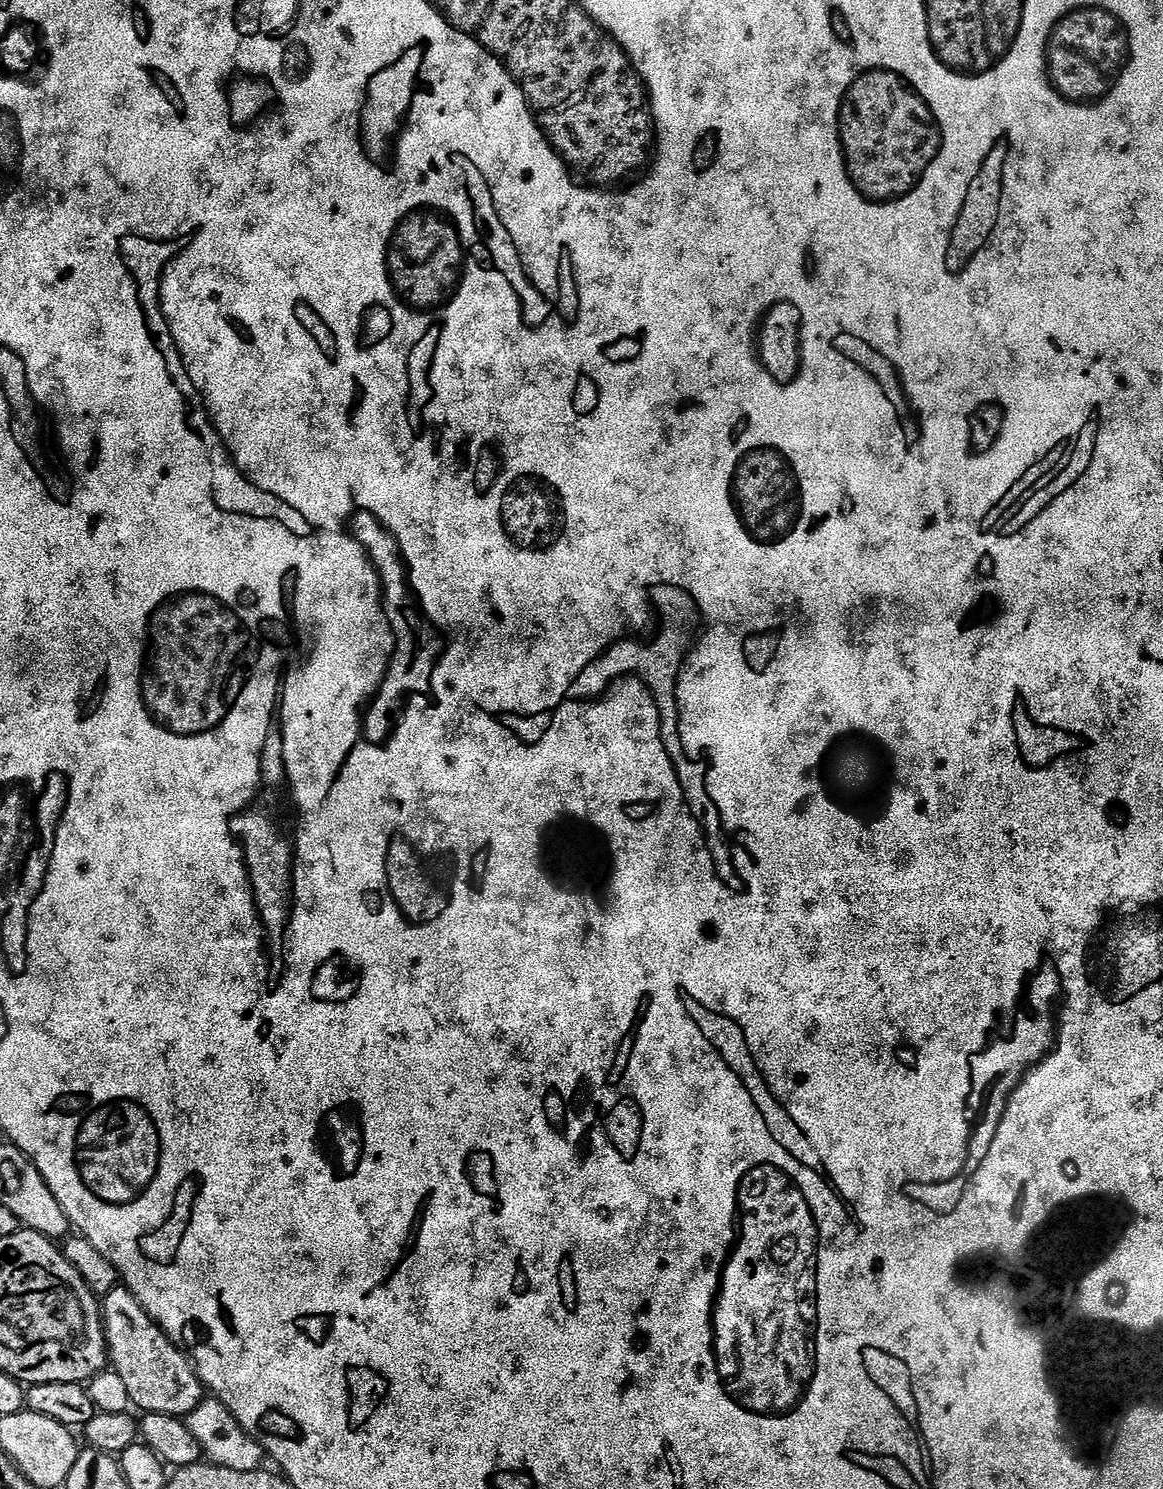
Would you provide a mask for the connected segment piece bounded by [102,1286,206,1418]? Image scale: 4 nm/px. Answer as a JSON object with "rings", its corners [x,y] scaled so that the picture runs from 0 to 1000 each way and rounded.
{"rings":[[[101,864],[95,869],[88,871],[88,883],[89,885],[89,897],[93,899],[93,913],[95,918],[108,928],[108,936],[112,936],[113,943],[120,945],[121,949],[135,948],[161,952],[170,944],[177,940],[177,933],[172,929],[172,923],[162,910],[155,903],[150,903],[135,889],[129,882],[115,872],[111,865]]]}

